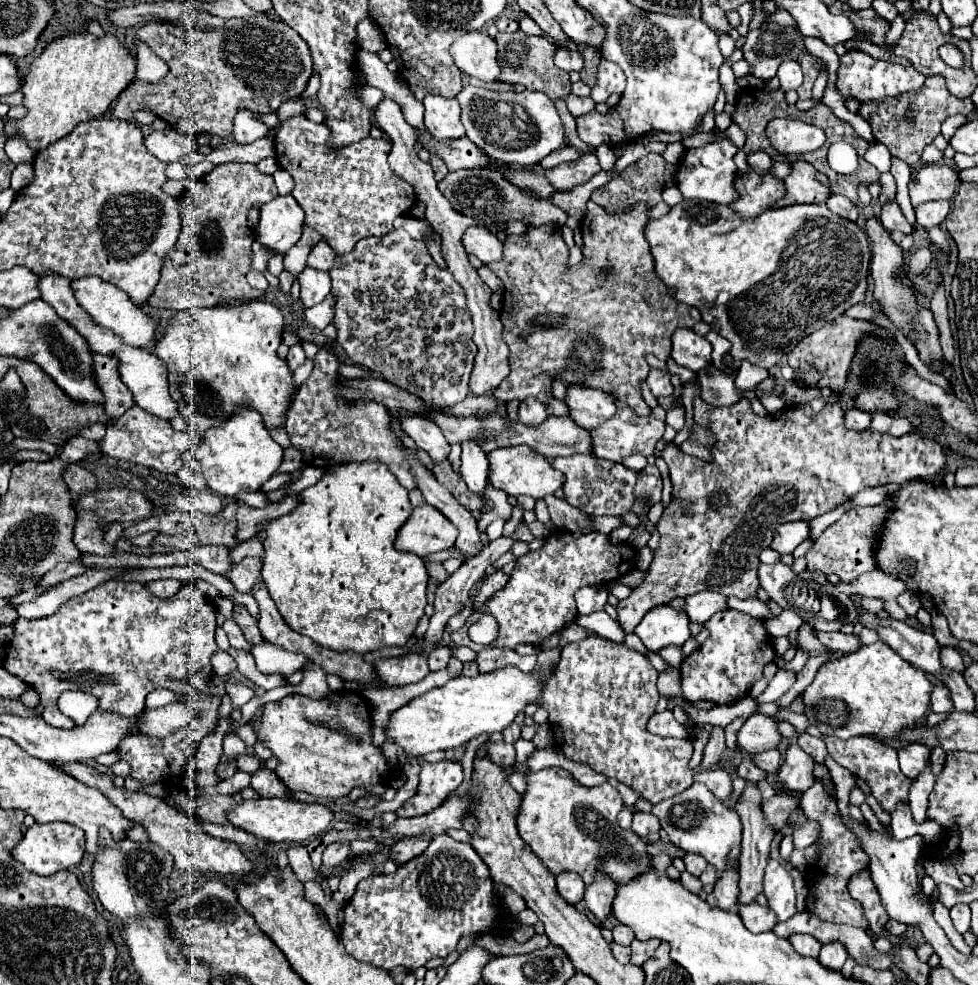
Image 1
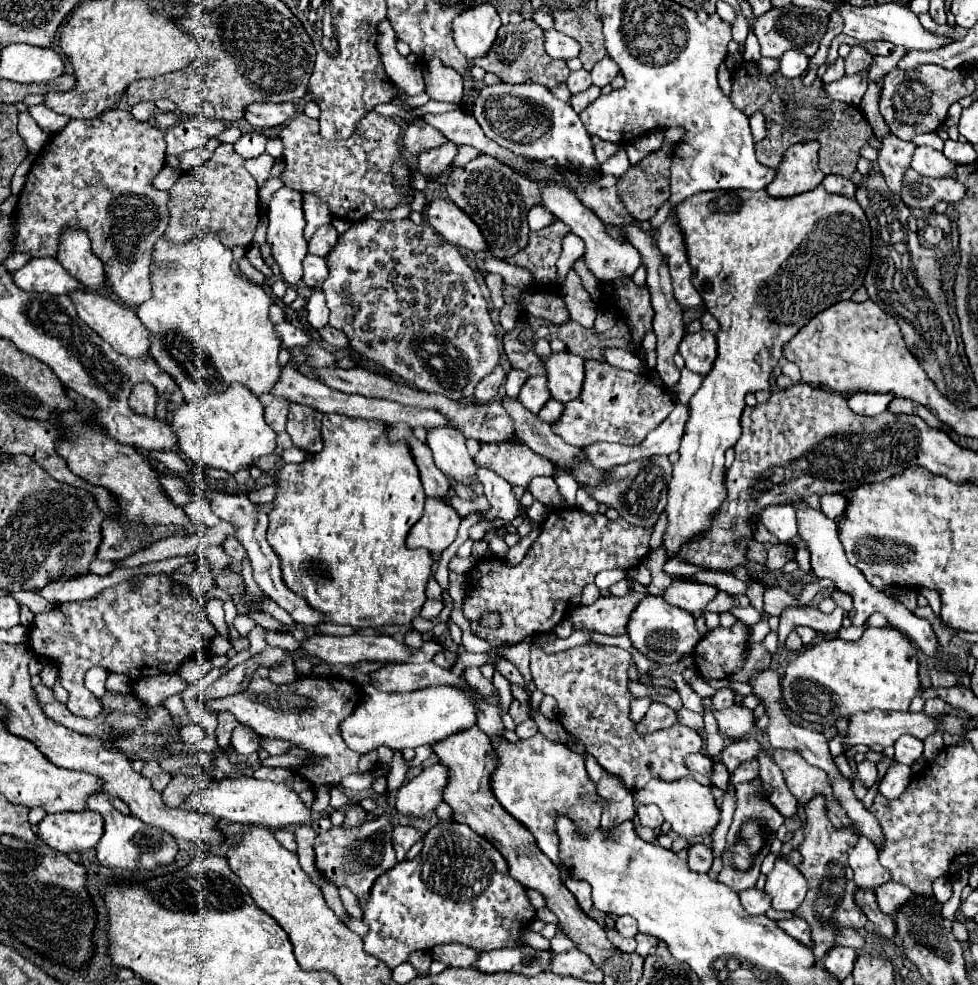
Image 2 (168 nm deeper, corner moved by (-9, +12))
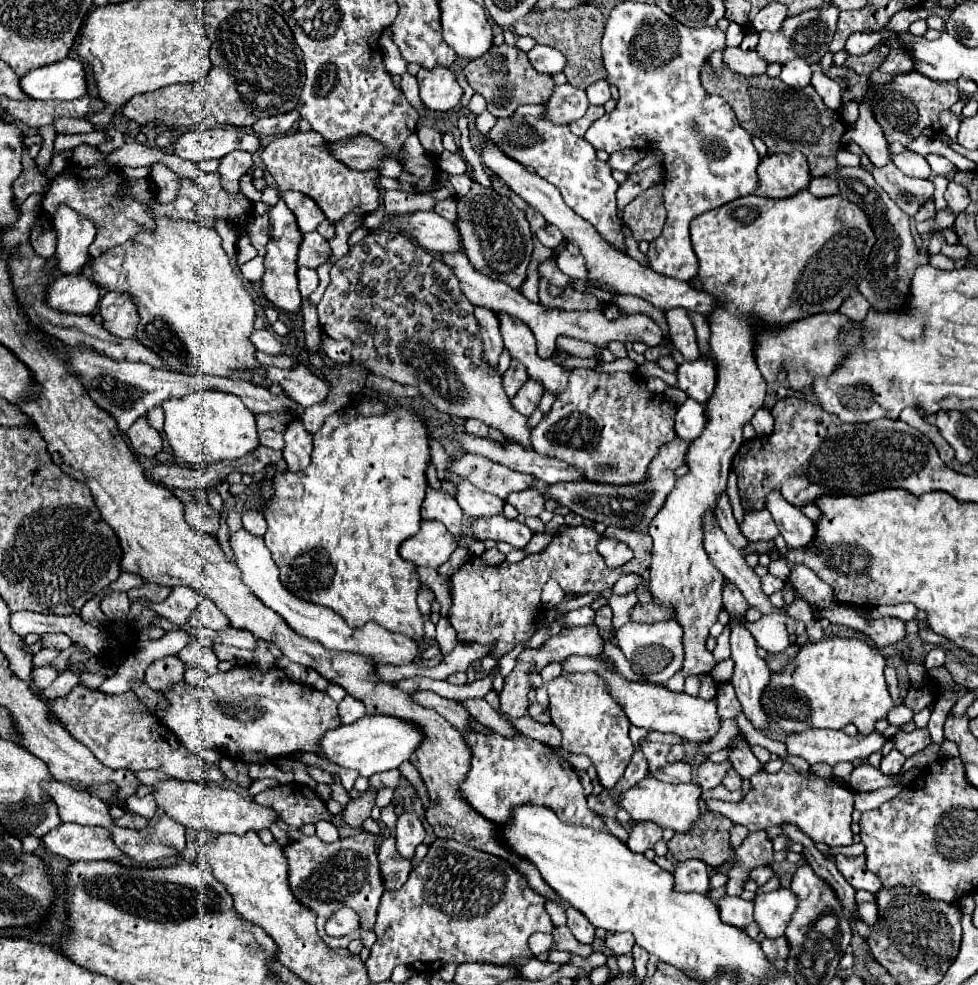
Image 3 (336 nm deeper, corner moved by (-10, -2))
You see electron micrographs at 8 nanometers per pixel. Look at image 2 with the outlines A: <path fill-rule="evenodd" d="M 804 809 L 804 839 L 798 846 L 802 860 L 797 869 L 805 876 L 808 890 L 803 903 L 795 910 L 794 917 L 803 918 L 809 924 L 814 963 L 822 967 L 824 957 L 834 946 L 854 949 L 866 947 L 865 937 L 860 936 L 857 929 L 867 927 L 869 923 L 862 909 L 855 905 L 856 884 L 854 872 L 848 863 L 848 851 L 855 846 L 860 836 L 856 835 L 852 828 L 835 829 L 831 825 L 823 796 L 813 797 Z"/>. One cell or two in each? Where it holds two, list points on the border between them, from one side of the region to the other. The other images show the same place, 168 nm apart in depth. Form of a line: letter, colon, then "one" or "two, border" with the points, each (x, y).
A: two, border (856, 929), (844, 927), (835, 936), (837, 945)

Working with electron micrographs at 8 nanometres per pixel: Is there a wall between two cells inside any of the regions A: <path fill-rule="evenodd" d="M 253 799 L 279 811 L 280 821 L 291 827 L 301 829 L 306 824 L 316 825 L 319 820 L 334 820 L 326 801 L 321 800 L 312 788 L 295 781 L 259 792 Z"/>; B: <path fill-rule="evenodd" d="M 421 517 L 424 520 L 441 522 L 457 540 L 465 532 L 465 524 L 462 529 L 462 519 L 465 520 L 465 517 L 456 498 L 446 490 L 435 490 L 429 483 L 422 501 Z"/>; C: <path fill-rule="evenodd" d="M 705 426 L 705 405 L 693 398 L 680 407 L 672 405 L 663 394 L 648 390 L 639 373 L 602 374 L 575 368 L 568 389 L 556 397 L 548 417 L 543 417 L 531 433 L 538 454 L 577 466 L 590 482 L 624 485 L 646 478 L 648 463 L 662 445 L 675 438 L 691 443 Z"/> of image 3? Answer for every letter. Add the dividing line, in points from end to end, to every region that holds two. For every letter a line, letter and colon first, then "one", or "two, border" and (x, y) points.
A: one
B: one
C: two, border (677, 407), (674, 414), (674, 433), (676, 437)

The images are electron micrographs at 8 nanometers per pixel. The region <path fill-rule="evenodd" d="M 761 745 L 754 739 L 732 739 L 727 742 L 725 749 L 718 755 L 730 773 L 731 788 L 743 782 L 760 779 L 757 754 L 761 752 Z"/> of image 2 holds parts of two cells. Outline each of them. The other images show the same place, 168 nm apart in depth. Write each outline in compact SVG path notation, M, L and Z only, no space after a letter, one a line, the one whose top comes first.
M732 739L727 742L718 758L730 773L739 766L739 763L757 759L757 754L761 752L761 749L761 745L754 739Z
M749 760L739 763L739 766L730 772L729 782L731 788L743 782L752 782L752 780L760 779L759 764L757 760Z

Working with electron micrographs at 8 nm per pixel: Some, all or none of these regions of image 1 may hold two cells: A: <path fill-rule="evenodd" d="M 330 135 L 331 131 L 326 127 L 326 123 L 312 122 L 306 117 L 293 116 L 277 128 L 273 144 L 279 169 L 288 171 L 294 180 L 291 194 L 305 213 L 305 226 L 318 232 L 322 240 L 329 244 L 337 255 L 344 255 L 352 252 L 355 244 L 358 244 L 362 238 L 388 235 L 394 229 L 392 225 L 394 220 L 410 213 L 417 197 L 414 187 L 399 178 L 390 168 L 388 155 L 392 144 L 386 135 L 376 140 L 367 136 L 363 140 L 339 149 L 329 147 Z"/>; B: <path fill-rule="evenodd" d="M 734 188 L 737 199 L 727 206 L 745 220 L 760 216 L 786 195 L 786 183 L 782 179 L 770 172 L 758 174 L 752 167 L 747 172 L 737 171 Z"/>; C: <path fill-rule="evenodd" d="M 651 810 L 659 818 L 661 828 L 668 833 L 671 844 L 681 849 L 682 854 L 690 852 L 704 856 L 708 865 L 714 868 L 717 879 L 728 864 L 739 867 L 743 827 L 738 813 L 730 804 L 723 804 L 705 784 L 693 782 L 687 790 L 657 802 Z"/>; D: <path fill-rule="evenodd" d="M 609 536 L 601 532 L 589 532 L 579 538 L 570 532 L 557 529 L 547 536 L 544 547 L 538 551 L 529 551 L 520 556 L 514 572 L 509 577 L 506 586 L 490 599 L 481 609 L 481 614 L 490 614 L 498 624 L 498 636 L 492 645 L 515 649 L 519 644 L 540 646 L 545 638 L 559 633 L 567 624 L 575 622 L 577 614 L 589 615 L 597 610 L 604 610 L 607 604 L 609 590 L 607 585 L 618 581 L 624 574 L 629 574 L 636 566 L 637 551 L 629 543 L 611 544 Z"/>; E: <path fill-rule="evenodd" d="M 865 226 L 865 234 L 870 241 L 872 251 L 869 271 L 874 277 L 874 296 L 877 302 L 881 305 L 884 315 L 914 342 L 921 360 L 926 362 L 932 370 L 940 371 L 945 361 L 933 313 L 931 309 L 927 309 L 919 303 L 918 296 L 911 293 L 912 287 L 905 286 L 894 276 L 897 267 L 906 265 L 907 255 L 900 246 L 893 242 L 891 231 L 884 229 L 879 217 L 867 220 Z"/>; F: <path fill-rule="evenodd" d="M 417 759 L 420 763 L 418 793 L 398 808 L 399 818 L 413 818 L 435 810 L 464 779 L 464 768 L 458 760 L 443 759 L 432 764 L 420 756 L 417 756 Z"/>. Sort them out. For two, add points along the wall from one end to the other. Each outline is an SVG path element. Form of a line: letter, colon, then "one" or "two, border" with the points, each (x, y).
A: one
B: one
C: one
D: two, border (605, 586), (582, 586), (574, 595), (574, 606), (577, 613)
E: one
F: one

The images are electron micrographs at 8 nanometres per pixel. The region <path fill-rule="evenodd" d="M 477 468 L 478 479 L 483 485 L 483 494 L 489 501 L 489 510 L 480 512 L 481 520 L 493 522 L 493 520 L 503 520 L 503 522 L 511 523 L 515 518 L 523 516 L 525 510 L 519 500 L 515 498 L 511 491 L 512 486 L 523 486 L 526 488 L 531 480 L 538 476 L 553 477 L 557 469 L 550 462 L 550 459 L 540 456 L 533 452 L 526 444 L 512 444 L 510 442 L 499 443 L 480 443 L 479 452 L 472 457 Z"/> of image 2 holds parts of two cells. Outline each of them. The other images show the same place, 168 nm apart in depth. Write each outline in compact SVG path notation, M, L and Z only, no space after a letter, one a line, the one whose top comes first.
M510 442L499 443L480 443L479 452L472 457L477 467L481 466L495 472L497 476L503 478L508 484L512 486L523 486L526 488L531 480L538 476L553 477L557 469L555 465L550 462L550 459L540 456L533 452L526 444L512 444Z
M481 466L477 468L477 474L483 485L483 494L491 507L487 512L480 512L481 520L487 520L487 522L503 520L511 523L515 518L525 514L523 506L511 491L511 484L497 476L495 472Z

